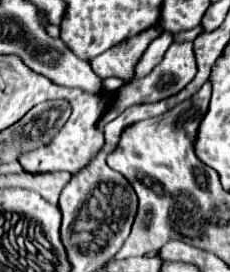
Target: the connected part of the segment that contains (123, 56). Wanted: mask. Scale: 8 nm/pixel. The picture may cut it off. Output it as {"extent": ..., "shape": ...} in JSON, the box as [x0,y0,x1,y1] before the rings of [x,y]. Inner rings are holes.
{"extent":[90,27,162,81],"shape":[[[150,27],[118,45],[114,45],[110,51],[104,51],[96,59],[90,61],[94,73],[98,77],[118,77],[122,81],[130,81],[134,77],[134,69],[138,61],[142,59],[148,45],[162,33],[162,27]]]}

